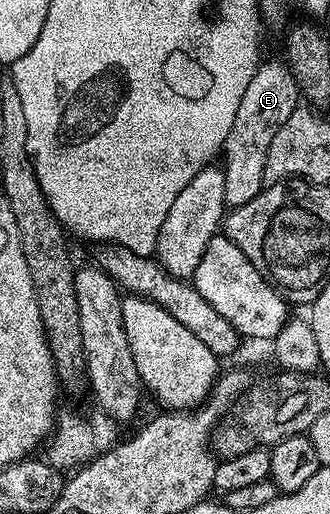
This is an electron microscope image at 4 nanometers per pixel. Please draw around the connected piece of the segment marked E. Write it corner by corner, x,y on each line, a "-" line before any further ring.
264,59
255,69
249,87
241,97
241,106
237,106
233,130
229,130
229,138
223,143
221,164
225,174
225,202
228,209
257,198
257,194
263,191
265,158
269,158
269,146
273,146
273,138
277,130
285,126
289,114
293,114
293,110
300,107
299,83
295,81
290,67
280,60

